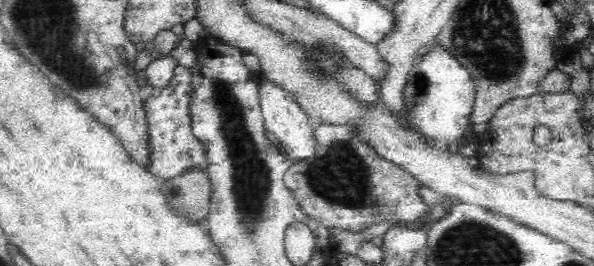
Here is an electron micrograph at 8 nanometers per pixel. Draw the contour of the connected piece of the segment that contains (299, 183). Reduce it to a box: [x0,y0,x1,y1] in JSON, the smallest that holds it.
[283,120,430,233]

